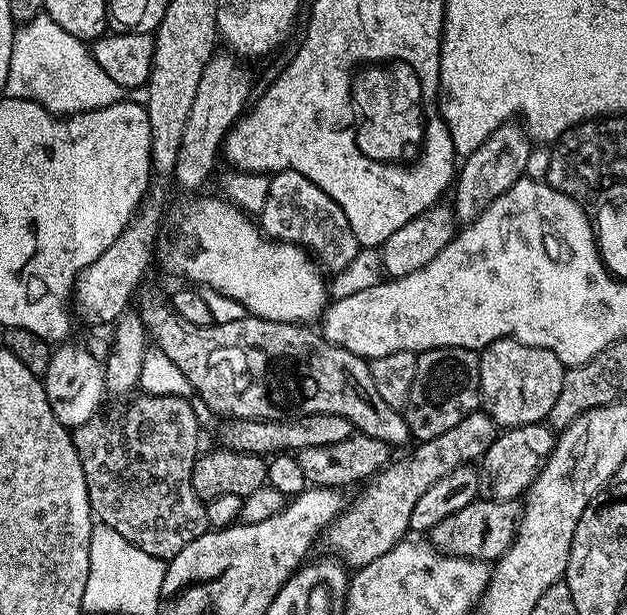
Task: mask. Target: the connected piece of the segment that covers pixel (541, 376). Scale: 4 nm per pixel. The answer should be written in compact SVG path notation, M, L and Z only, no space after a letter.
M498 339L479 355L479 394L482 410L500 428L543 423L563 388L563 362L549 349L525 345L516 339Z

